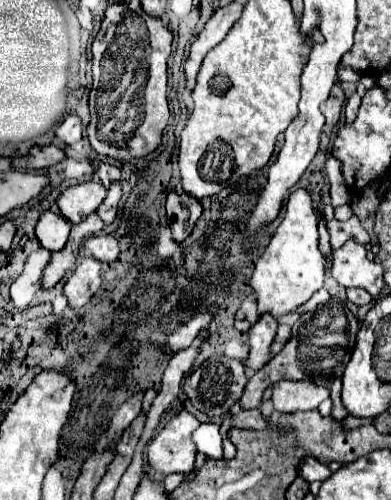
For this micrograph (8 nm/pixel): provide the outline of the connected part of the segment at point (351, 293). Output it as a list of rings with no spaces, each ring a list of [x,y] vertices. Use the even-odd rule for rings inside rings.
[[[347,288],[347,298],[349,298],[349,302],[359,304],[359,306],[373,302],[373,296],[363,288]]]

